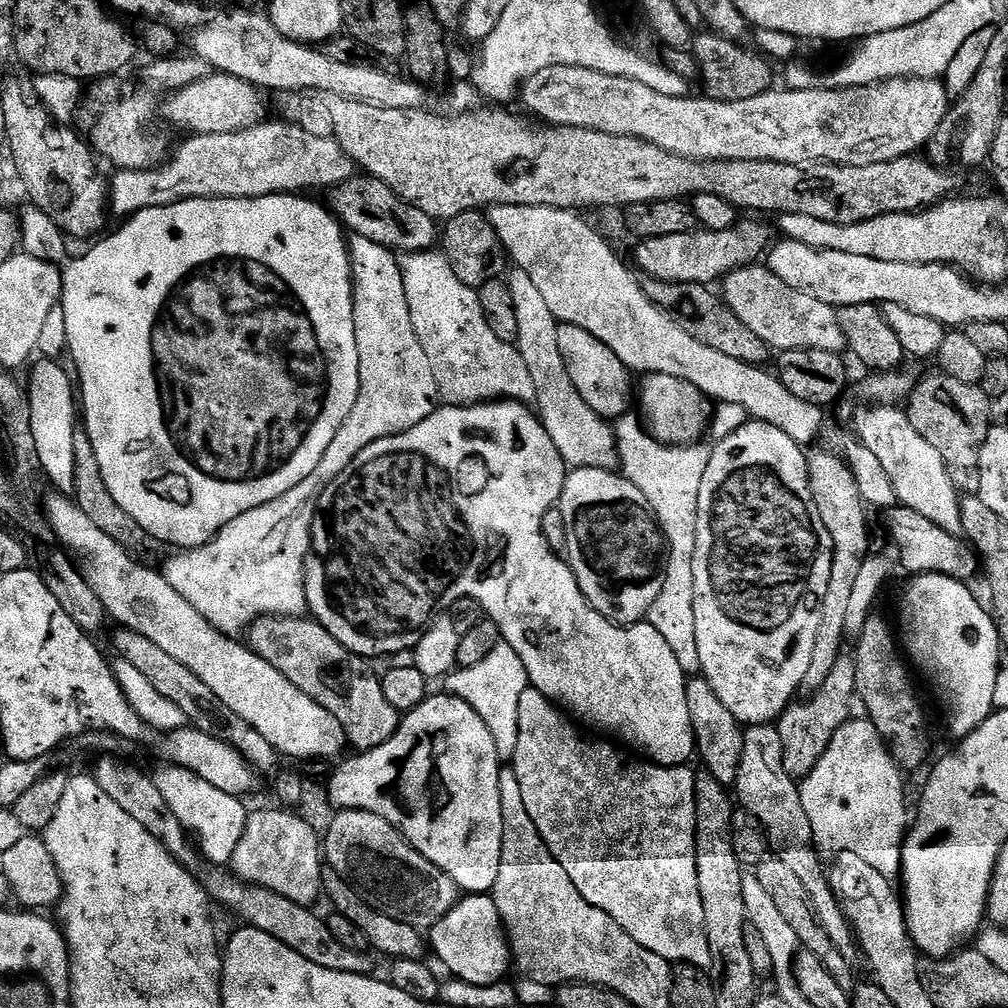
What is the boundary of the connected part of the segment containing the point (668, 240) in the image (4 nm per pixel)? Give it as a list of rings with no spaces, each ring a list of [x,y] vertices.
[[[741,219],[736,227],[730,230],[706,232],[693,230],[680,234],[667,234],[666,237],[641,239],[636,245],[636,264],[645,273],[645,277],[661,280],[667,284],[702,284],[712,286],[723,281],[734,270],[755,265],[756,260],[769,251],[774,237],[768,233],[764,224],[759,224],[759,219]]]

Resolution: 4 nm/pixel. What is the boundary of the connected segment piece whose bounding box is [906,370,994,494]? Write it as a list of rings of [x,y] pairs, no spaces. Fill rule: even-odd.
[[[939,370],[933,372],[933,376],[926,377],[921,384],[919,381],[913,387],[912,395],[906,401],[908,421],[914,426],[914,430],[918,430],[918,434],[922,434],[922,438],[926,438],[926,442],[930,442],[930,446],[934,446],[934,450],[938,450],[942,462],[946,462],[946,470],[957,489],[961,493],[972,494],[980,486],[980,451],[982,442],[986,442],[988,429],[994,424],[992,420],[994,404],[982,392],[979,384],[958,382],[958,378],[950,378]]]

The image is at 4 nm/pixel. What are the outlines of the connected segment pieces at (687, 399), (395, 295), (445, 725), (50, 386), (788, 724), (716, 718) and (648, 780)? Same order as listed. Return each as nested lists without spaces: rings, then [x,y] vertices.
[[[648,374],[640,384],[640,408],[643,423],[654,439],[661,444],[683,446],[694,444],[700,436],[709,431],[714,411],[708,397],[698,390],[698,386],[690,386],[682,378],[670,378],[668,374]]]
[[[349,235],[348,257],[352,267],[352,309],[354,310],[354,338],[358,346],[358,370],[360,371],[360,389],[358,402],[354,402],[354,410],[346,414],[346,422],[334,434],[334,442],[322,454],[322,462],[314,466],[314,474],[302,478],[294,490],[286,490],[282,498],[274,498],[274,502],[266,502],[230,522],[220,529],[217,536],[200,548],[189,548],[181,551],[168,565],[162,568],[166,582],[182,594],[206,618],[210,626],[214,626],[225,636],[236,638],[251,625],[253,620],[262,616],[294,616],[303,617],[309,611],[306,590],[304,589],[304,559],[310,555],[312,547],[312,523],[314,514],[320,503],[320,496],[352,463],[354,458],[362,454],[374,442],[409,432],[414,426],[423,424],[438,408],[438,393],[434,382],[434,370],[430,370],[430,362],[426,352],[418,342],[418,334],[414,334],[414,324],[410,322],[409,307],[406,306],[404,280],[400,274],[400,260],[397,253],[386,246],[378,246],[378,242],[370,242],[370,238]]]
[[[447,694],[429,695],[427,700],[423,700],[412,712],[407,713],[400,721],[400,727],[396,733],[382,746],[371,748],[368,752],[352,754],[345,764],[340,764],[336,768],[336,773],[328,780],[328,800],[333,804],[333,809],[349,812],[350,810],[362,810],[370,814],[378,814],[386,822],[395,826],[404,839],[411,844],[418,854],[426,857],[434,866],[438,866],[448,875],[457,889],[468,894],[488,894],[491,893],[494,882],[498,878],[498,862],[502,862],[502,798],[500,797],[500,769],[502,761],[498,754],[498,748],[494,746],[494,734],[468,704],[462,702],[456,696]]]
[[[44,360],[40,368],[32,372],[32,392],[30,388],[30,403],[32,405],[32,433],[34,446],[38,457],[38,468],[41,473],[48,472],[48,480],[53,489],[68,490],[72,486],[72,396],[74,400],[74,380],[71,375],[64,376],[64,368],[56,360]]]
[[[841,658],[837,661],[834,666],[834,670],[830,670],[830,676],[826,678],[826,682],[822,682],[822,686],[817,690],[817,692],[811,693],[807,698],[799,704],[799,702],[793,702],[789,704],[788,708],[780,715],[778,721],[778,727],[780,729],[780,737],[782,738],[782,762],[786,766],[786,774],[790,774],[792,779],[799,782],[804,779],[804,777],[810,774],[810,770],[814,770],[814,766],[818,766],[818,762],[822,758],[822,754],[826,754],[826,746],[830,746],[830,742],[834,738],[834,734],[838,734],[838,730],[841,726],[848,723],[850,717],[853,715],[852,712],[852,700],[854,704],[854,697],[856,696],[856,662],[852,658]]]
[[[702,676],[688,680],[686,692],[688,725],[694,730],[696,752],[701,756],[703,767],[724,787],[733,787],[737,780],[738,766],[741,764],[741,752],[744,735],[741,725],[737,723],[730,710],[722,705],[717,694]]]
[[[530,686],[522,694],[522,699],[518,702],[518,746],[514,750],[510,766],[514,770],[514,774],[518,778],[518,786],[522,788],[522,802],[526,802],[526,810],[530,814],[530,818],[534,818],[534,826],[538,826],[538,834],[542,834],[542,838],[546,842],[546,846],[550,850],[550,854],[554,854],[554,858],[562,866],[562,870],[566,870],[566,874],[570,874],[570,882],[574,882],[574,886],[578,886],[578,894],[582,894],[582,898],[586,898],[586,902],[590,906],[594,906],[598,910],[605,912],[610,918],[614,918],[614,922],[625,932],[630,934],[630,938],[634,942],[638,942],[638,946],[642,946],[646,950],[650,950],[654,954],[658,954],[662,959],[675,962],[680,966],[691,966],[701,970],[707,969],[712,963],[710,958],[710,942],[706,942],[706,922],[702,914],[702,898],[698,894],[698,870],[696,869],[696,777],[695,771],[691,772],[688,766],[681,766],[678,768],[665,768],[660,762],[645,762],[643,759],[631,760],[628,756],[623,756],[618,749],[612,744],[603,744],[600,740],[587,740],[578,729],[577,725],[565,715],[557,705],[553,704],[549,697],[545,696],[541,689]]]

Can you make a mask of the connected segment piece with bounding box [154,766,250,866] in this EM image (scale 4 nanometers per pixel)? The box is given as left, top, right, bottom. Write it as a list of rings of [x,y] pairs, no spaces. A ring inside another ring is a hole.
[[[164,766],[161,769],[154,776],[158,790],[162,798],[166,798],[166,806],[170,806],[178,822],[198,841],[201,857],[207,863],[209,860],[212,866],[231,865],[238,838],[242,838],[242,830],[250,815],[249,809],[244,809],[237,797],[214,790],[214,786],[202,782],[202,778],[184,768]]]

